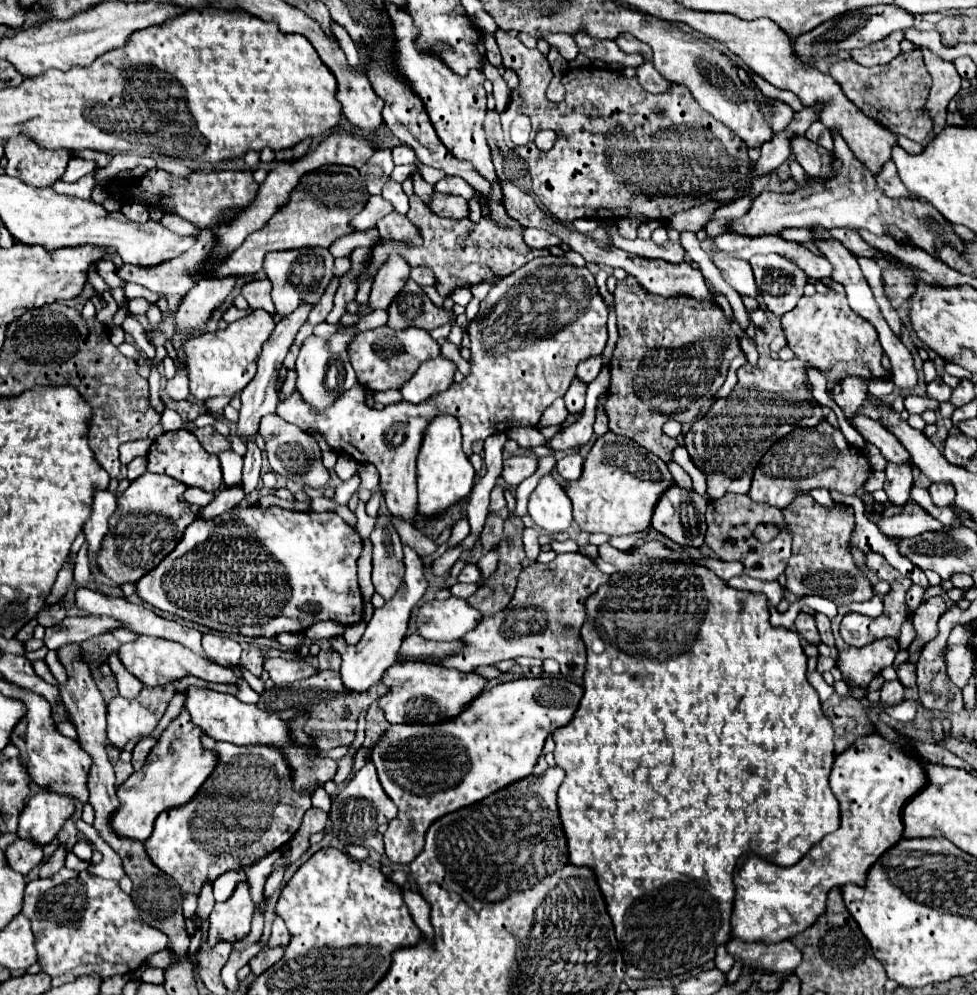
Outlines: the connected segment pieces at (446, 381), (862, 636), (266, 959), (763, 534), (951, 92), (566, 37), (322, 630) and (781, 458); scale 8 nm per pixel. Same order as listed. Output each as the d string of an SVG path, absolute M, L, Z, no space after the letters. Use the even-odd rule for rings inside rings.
M443 355L429 359L427 363L421 363L417 373L401 387L403 401L407 403L423 403L425 399L445 391L453 383L455 373L453 361L445 359Z
M865 553L865 565L869 567L869 571L873 571L881 581L887 581L891 591L883 597L883 605L885 605L885 611L879 615L879 617L865 617L865 615L859 615L859 613L847 613L841 621L841 637L847 645L855 645L855 647L863 647L867 643L873 643L877 639L883 639L883 637L893 637L897 639L899 637L899 631L901 631L901 625L911 621L913 619L913 613L909 611L907 607L907 591L909 587L913 585L913 581L909 577L903 577L899 571L895 571L883 555L879 553Z
M281 945L281 947L271 947L271 949L261 949L261 951L249 961L251 971L253 971L255 975L261 975L267 967L275 965L275 963L283 957L285 949L287 949L287 947L283 947L283 945Z
M759 525L759 527L755 529L755 537L757 537L759 541L763 541L763 543L768 543L773 540L778 533L779 527L777 527L777 525Z
M923 49L923 57L927 63L927 69L933 77L933 85L925 103L925 111L929 113L931 121L933 121L933 131L939 133L945 123L945 113L947 113L947 103L959 93L961 87L961 77L955 69L953 63L943 61L941 57L937 57L935 53L931 53L929 49Z
M555 33L555 35L545 37L545 41L547 41L547 43L551 43L553 47L557 47L557 49L559 49L559 53L561 53L561 55L565 55L565 59L567 59L567 61L575 59L575 55L579 53L579 47L577 47L577 43L575 43L573 35L569 35L569 33Z
M321 621L321 623L311 625L305 631L305 635L313 641L319 641L319 639L331 639L335 635L343 635L343 631L345 631L345 625L339 625L335 621Z
M823 419L815 427L799 427L799 429L791 431L789 435L785 435L783 439L775 441L771 445L771 449L759 461L755 475L753 475L751 489L747 495L751 499L755 499L757 503L785 509L799 497L799 493L809 493L815 487L825 487L829 491L839 491L843 495L855 495L857 489L861 489L865 485L871 471L873 469L869 465L867 455L861 449L849 445L837 427L829 425ZM811 455L819 455L819 461L823 461L825 467L819 471L817 469L803 471L807 457L811 457Z

